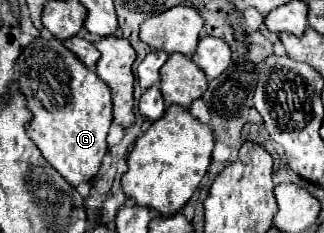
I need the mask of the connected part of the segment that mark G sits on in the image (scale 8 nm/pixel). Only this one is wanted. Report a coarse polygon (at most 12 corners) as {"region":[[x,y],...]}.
{"region":[[56,38],[18,58],[42,156],[78,186],[96,178],[108,86]]}

